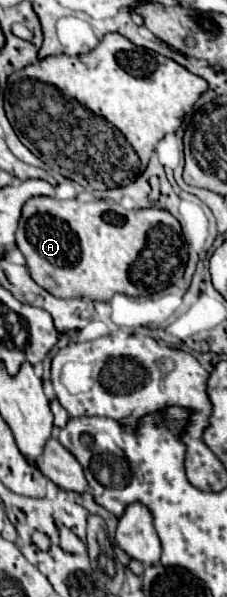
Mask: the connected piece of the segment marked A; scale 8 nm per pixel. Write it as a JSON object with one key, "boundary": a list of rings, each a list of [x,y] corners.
{"boundary":[[[34,197],[30,199],[24,209],[22,209],[22,217],[20,217],[20,225],[16,231],[16,245],[22,251],[22,255],[26,257],[26,267],[30,271],[30,277],[42,287],[46,289],[50,295],[60,297],[60,299],[68,299],[68,297],[86,297],[86,299],[94,299],[94,301],[108,301],[112,299],[114,293],[124,293],[124,295],[150,295],[150,293],[158,293],[168,289],[170,285],[174,285],[178,279],[182,279],[184,269],[186,269],[186,261],[188,261],[188,245],[182,237],[182,229],[176,217],[172,217],[168,211],[164,209],[140,209],[140,211],[128,211],[118,203],[100,203],[102,199],[98,199],[96,203],[80,203],[80,201],[60,201],[54,197]]]}

